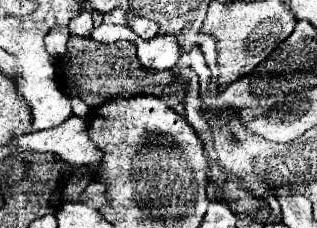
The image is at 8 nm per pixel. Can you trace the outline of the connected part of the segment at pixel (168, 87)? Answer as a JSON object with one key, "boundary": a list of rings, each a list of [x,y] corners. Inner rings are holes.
{"boundary":[[[70,36],[67,42],[67,52],[58,60],[58,86],[64,94],[76,94],[90,108],[98,108],[98,104],[106,104],[112,98],[132,98],[134,94],[152,94],[166,96],[174,102],[174,106],[184,106],[188,80],[172,70],[166,72],[146,72],[140,68],[136,58],[136,44],[128,40],[120,40],[114,44],[104,44],[92,40],[90,36]],[[76,52],[76,56],[72,54]]]}

